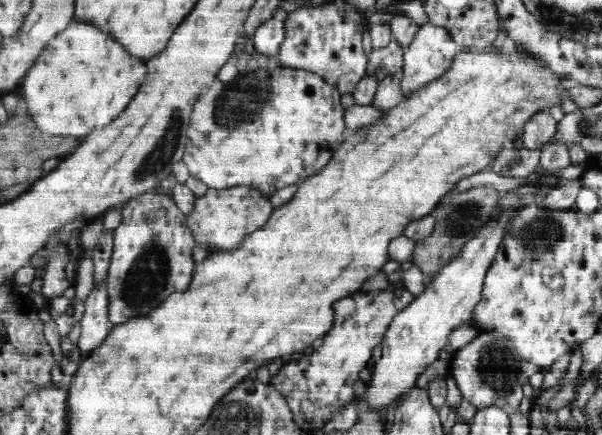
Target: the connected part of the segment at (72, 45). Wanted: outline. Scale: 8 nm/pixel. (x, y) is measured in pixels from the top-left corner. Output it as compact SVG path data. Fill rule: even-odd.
M74 20L48 43L38 56L37 62L25 74L20 83L21 110L42 133L80 141L93 132L95 127L109 125L113 119L119 117L135 95L139 83L143 81L144 74L145 67L141 67L141 65L133 67L133 63L123 57L119 45L115 45L115 41L107 39L95 27Z

